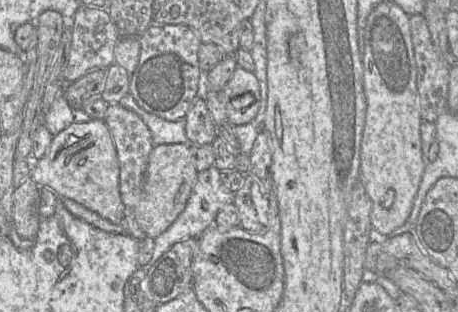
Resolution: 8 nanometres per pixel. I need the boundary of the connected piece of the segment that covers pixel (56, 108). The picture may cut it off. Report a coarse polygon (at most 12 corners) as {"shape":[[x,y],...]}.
{"shape":[[63,92],[45,114],[45,126],[53,137],[71,124],[91,117],[70,107]]}

